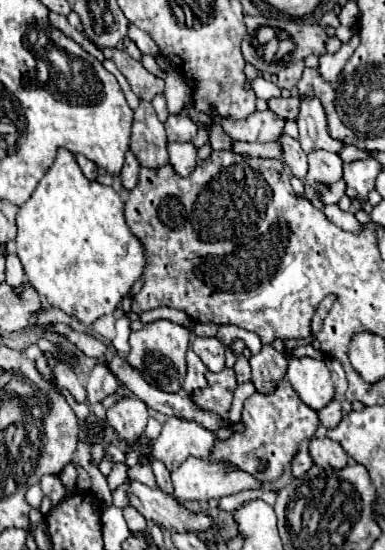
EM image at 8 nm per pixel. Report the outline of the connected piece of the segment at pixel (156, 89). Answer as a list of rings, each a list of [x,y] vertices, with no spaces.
[[[112,49],[111,60],[119,67],[119,71],[127,77],[133,93],[141,100],[151,102],[157,93],[161,93],[165,89],[165,81],[161,77],[155,77],[153,73],[149,73],[141,61],[133,59],[125,49]]]

